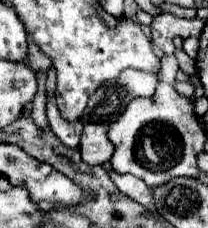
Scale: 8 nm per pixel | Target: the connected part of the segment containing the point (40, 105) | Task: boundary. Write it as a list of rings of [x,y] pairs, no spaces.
[[[46,73],[36,75],[36,79],[38,79],[38,93],[32,101],[30,119],[34,119],[34,123],[40,127],[40,131],[48,131],[50,123],[46,117]]]

